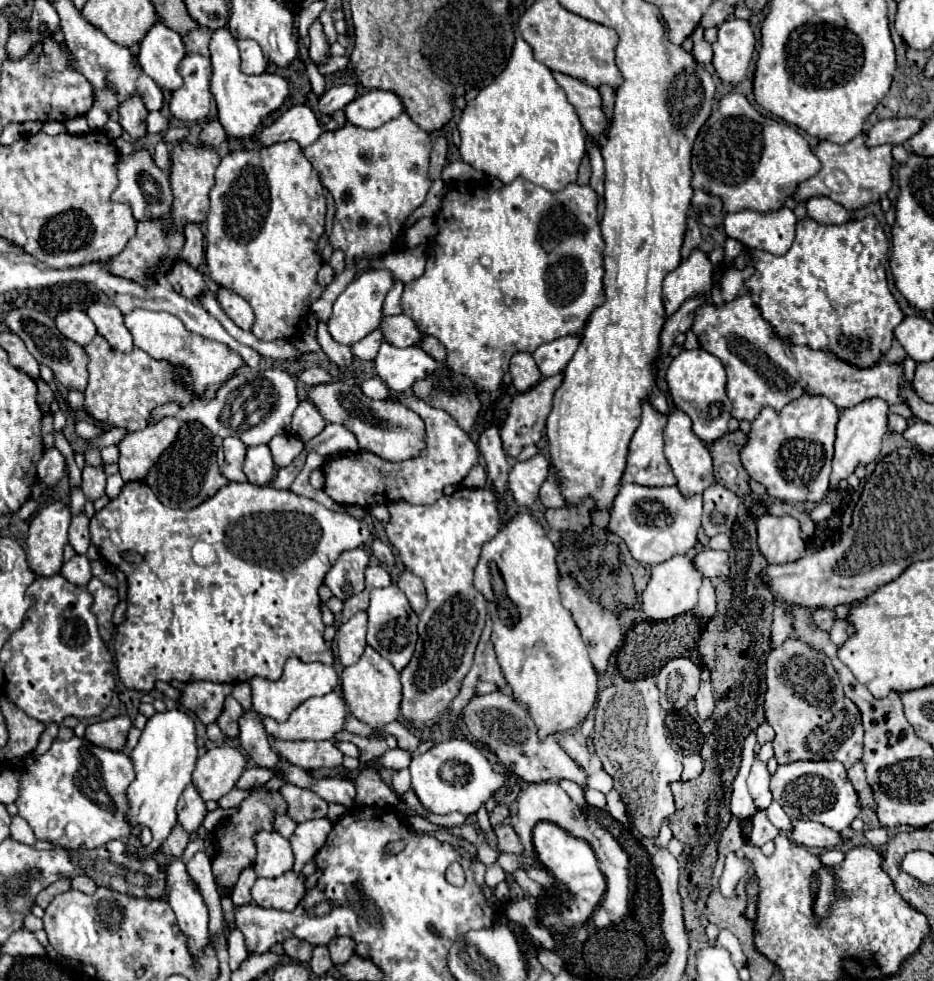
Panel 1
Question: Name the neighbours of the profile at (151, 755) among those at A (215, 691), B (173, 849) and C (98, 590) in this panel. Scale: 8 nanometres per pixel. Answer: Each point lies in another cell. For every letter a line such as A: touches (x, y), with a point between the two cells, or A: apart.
A: touches (187, 713)
B: touches (167, 837)
C: apart

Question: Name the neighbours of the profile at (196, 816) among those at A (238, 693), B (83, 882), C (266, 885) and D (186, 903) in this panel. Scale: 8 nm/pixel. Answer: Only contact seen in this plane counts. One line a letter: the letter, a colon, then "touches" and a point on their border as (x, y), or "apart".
A: apart
B: apart
C: apart
D: apart

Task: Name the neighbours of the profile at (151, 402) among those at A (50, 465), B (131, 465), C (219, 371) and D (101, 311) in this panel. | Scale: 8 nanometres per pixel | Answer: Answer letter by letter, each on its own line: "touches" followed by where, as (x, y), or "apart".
A: apart
B: touches (138, 429)
C: touches (173, 365)
D: touches (114, 347)

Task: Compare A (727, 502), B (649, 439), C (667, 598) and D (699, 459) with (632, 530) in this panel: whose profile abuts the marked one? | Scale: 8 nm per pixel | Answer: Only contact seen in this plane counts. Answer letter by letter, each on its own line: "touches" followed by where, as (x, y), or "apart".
A: touches (702, 510)
B: touches (648, 485)
C: touches (669, 558)
D: touches (684, 495)

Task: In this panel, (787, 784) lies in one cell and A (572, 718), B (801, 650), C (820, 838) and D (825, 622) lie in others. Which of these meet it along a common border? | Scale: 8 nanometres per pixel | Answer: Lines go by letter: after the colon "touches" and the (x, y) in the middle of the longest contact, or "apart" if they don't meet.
A: apart
B: touches (816, 761)
C: touches (818, 822)
D: apart

